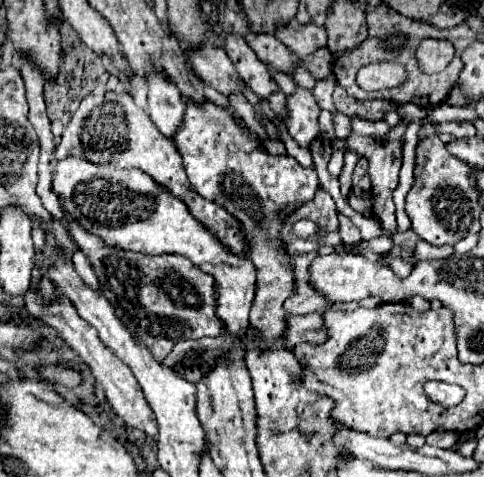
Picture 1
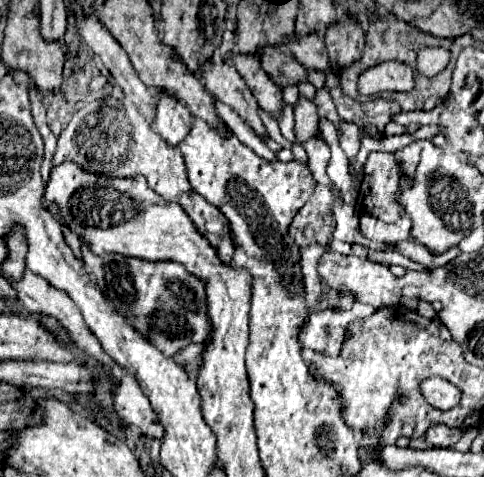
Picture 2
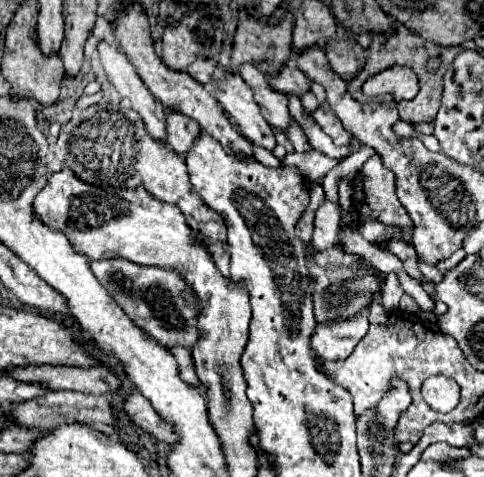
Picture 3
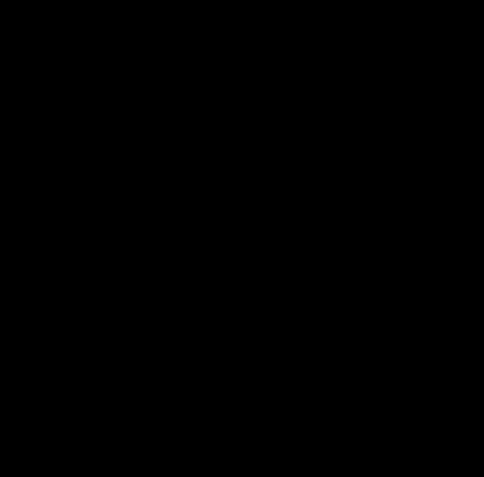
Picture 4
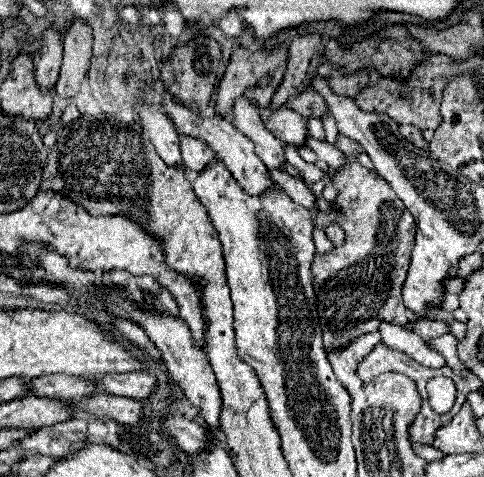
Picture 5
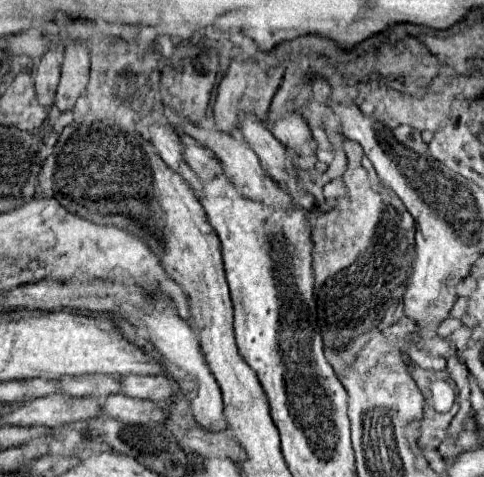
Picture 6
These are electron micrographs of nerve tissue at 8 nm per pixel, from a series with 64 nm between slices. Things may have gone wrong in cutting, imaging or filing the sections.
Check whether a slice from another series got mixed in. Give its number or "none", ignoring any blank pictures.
none

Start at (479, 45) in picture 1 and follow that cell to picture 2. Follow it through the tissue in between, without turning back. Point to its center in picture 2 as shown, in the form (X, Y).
(480, 77)

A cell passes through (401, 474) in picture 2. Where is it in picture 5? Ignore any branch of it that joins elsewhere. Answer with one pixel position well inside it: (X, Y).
(453, 471)

